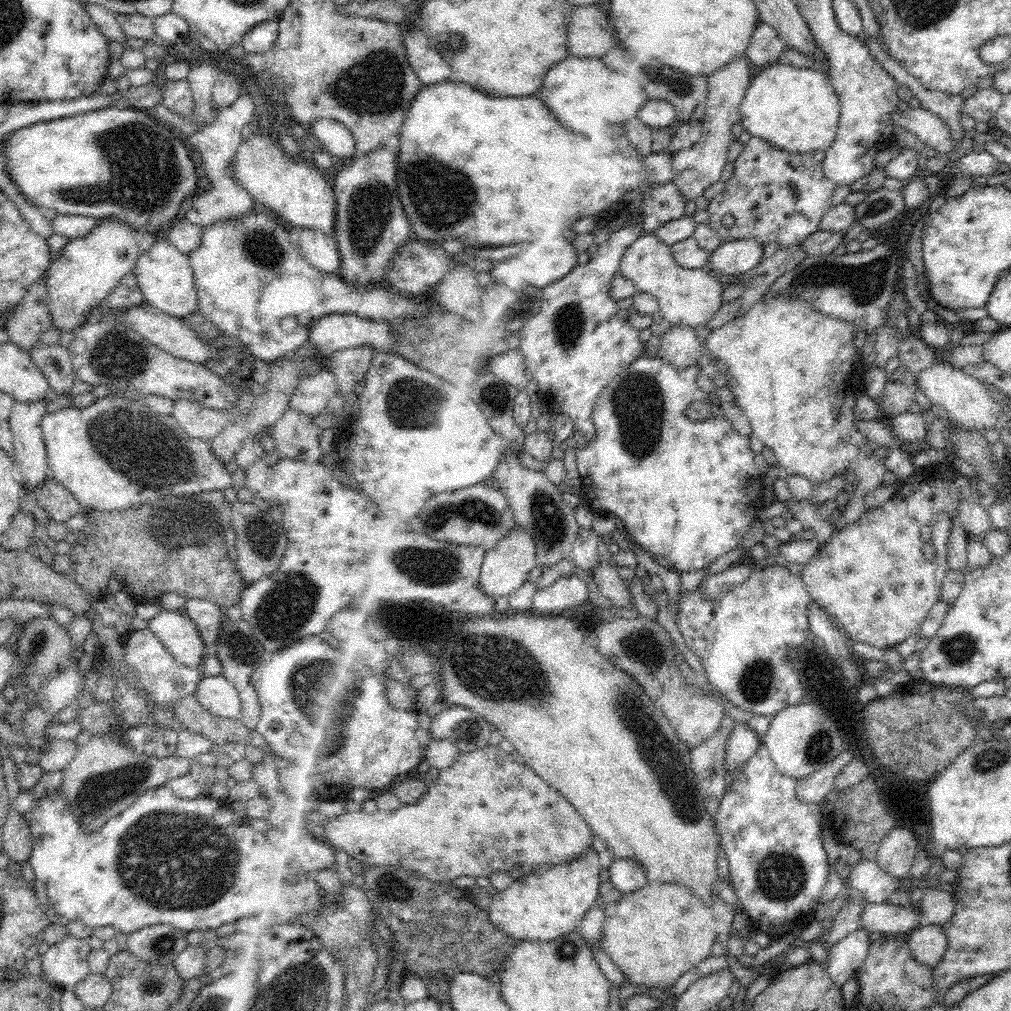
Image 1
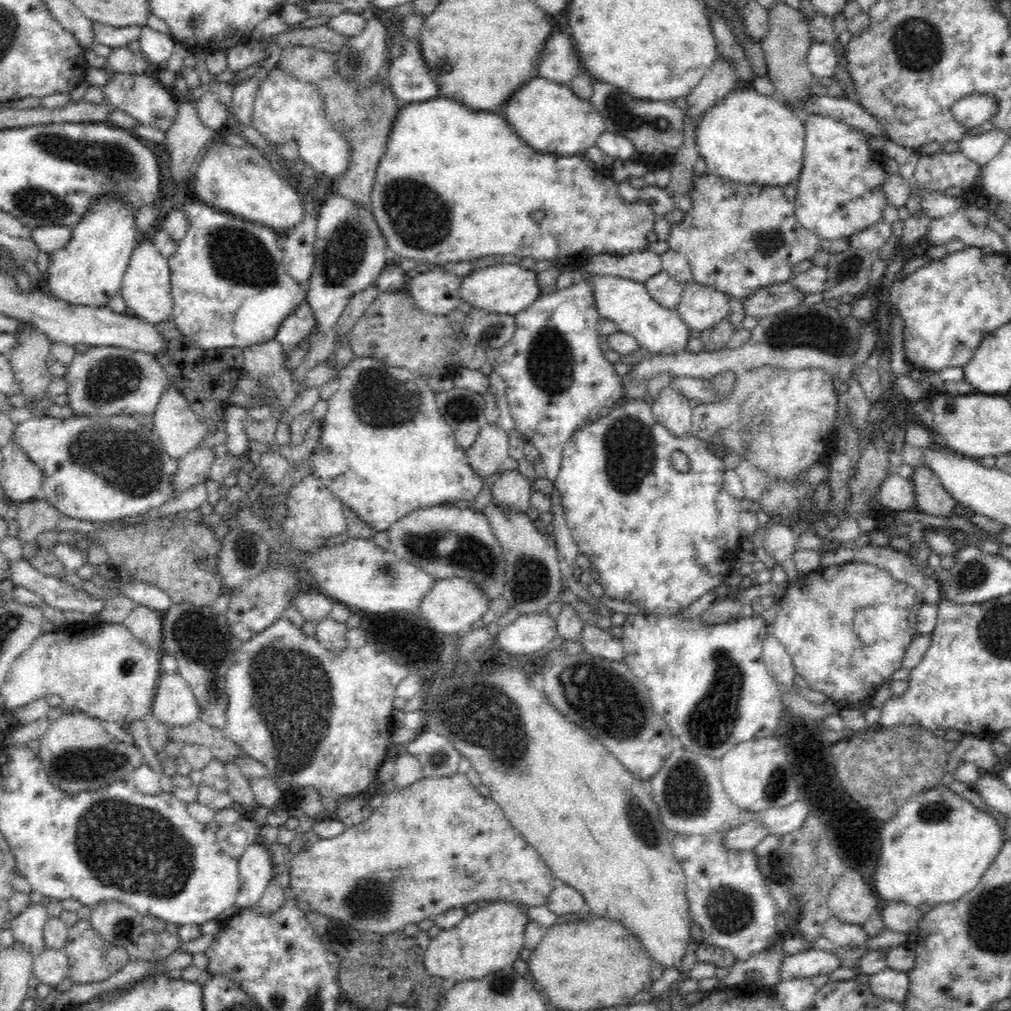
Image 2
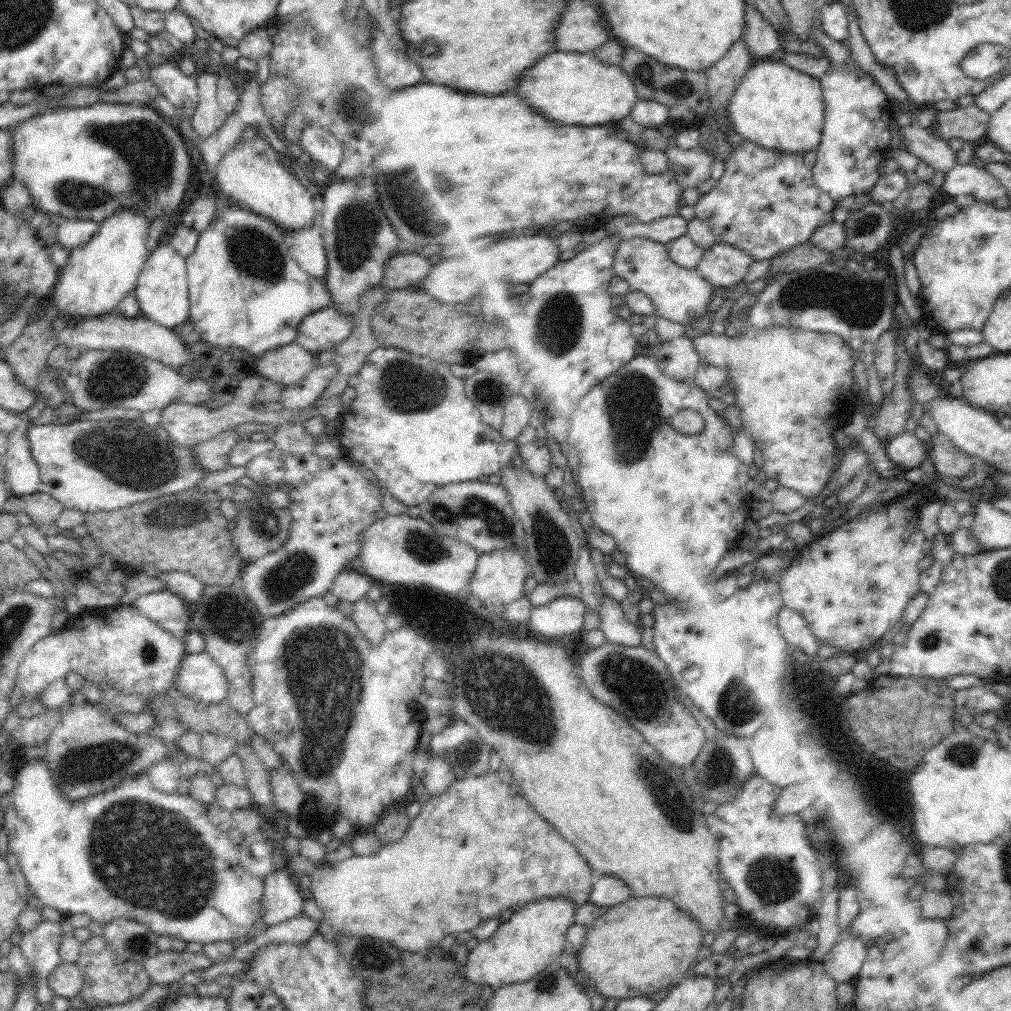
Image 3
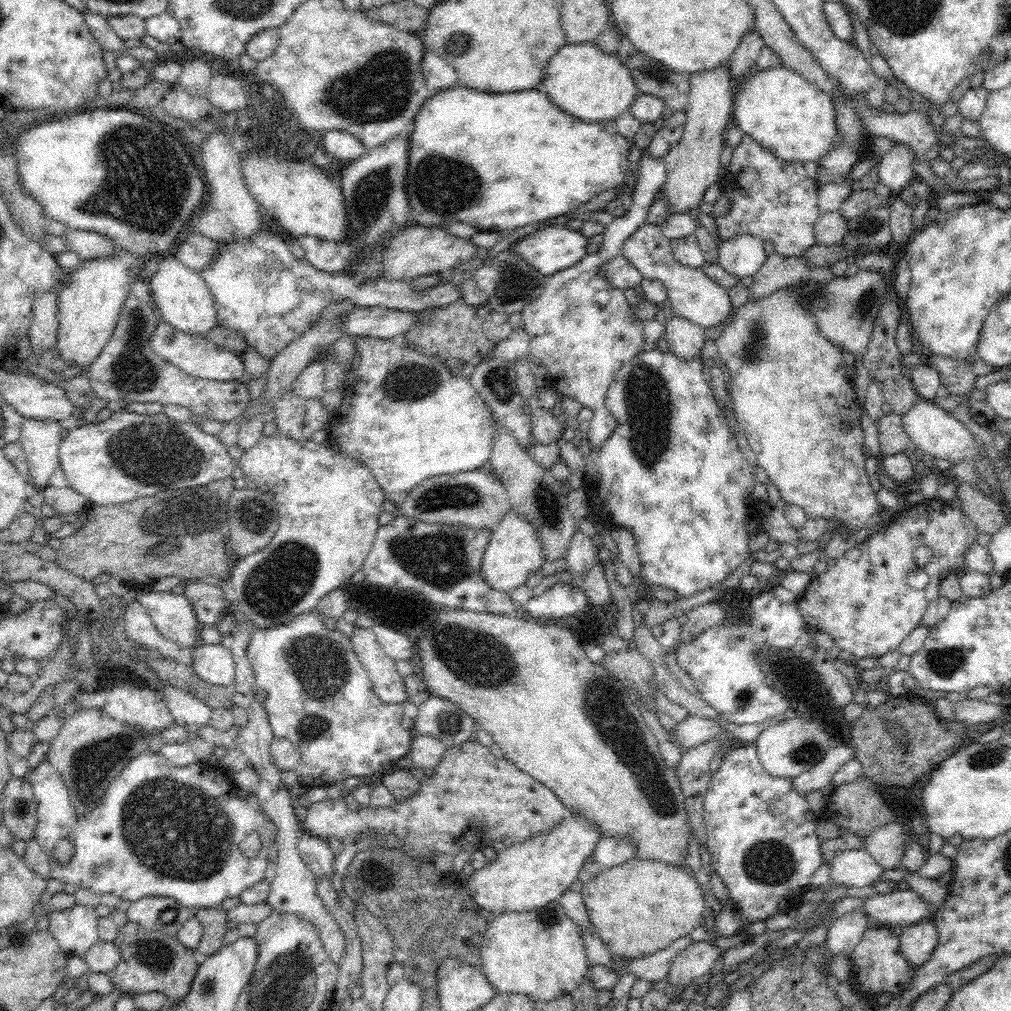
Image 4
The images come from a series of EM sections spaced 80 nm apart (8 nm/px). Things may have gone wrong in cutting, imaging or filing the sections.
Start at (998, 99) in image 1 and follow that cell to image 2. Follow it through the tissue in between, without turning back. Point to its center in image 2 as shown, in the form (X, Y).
(936, 173)

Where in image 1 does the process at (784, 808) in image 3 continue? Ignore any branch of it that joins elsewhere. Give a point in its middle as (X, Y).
(816, 788)

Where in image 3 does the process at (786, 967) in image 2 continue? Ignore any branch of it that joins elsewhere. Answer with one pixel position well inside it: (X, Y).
(872, 923)

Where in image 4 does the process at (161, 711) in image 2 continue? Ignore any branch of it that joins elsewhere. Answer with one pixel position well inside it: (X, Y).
(213, 663)

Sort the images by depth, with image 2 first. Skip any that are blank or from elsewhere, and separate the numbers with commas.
2, 3, 1, 4

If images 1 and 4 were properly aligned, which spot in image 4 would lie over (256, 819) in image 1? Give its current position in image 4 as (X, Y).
(250, 793)

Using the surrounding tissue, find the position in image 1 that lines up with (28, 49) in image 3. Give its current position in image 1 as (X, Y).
(5, 60)

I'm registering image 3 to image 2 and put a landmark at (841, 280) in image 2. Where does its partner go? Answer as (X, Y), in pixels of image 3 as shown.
(854, 243)

